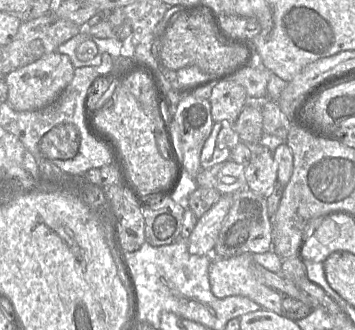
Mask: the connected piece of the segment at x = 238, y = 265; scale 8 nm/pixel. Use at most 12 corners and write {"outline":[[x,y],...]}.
{"outline":[[251,253],[214,258],[209,266],[217,298],[245,296],[283,314],[283,297],[258,282]]}

